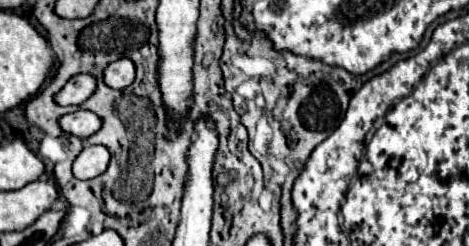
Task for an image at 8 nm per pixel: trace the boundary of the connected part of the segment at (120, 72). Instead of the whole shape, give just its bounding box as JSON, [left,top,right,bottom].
[103,59,135,89]

